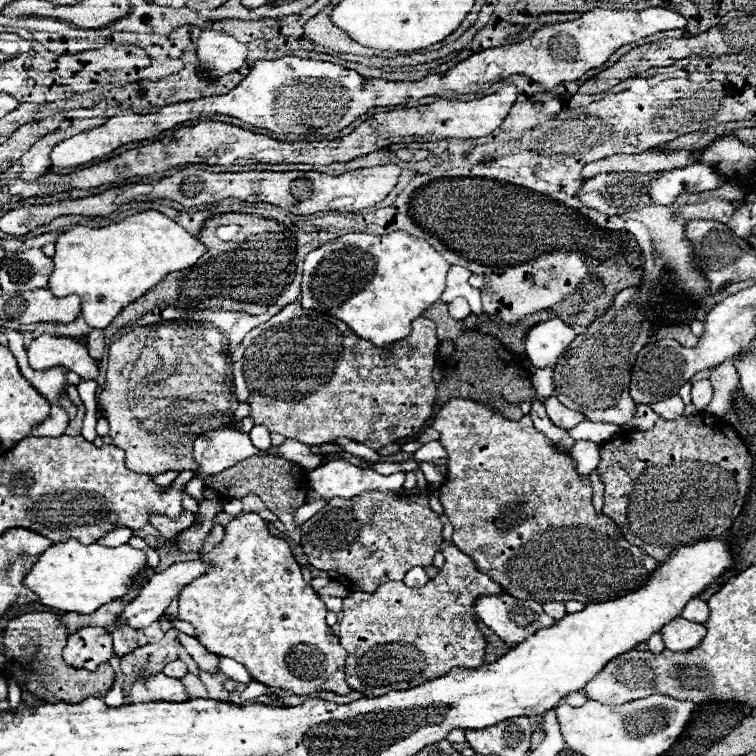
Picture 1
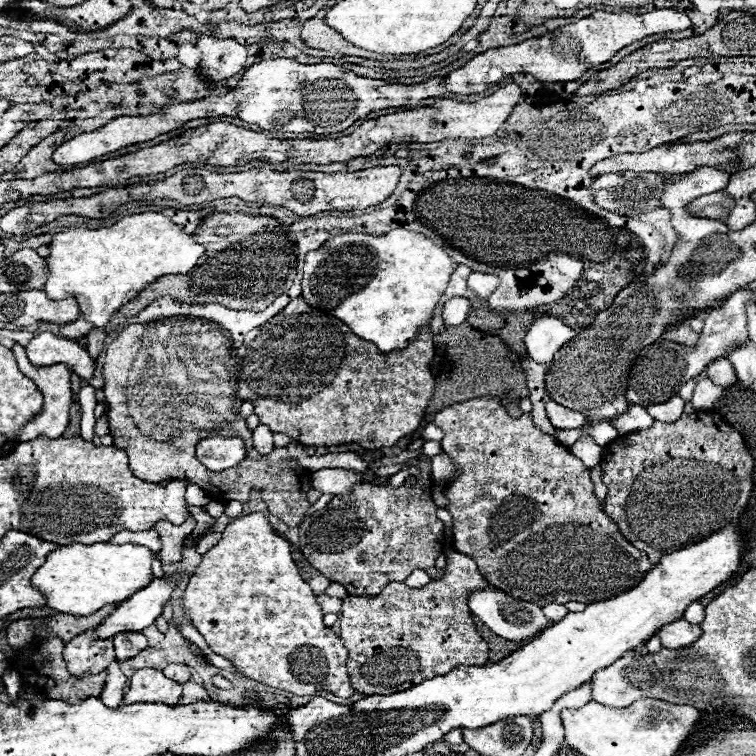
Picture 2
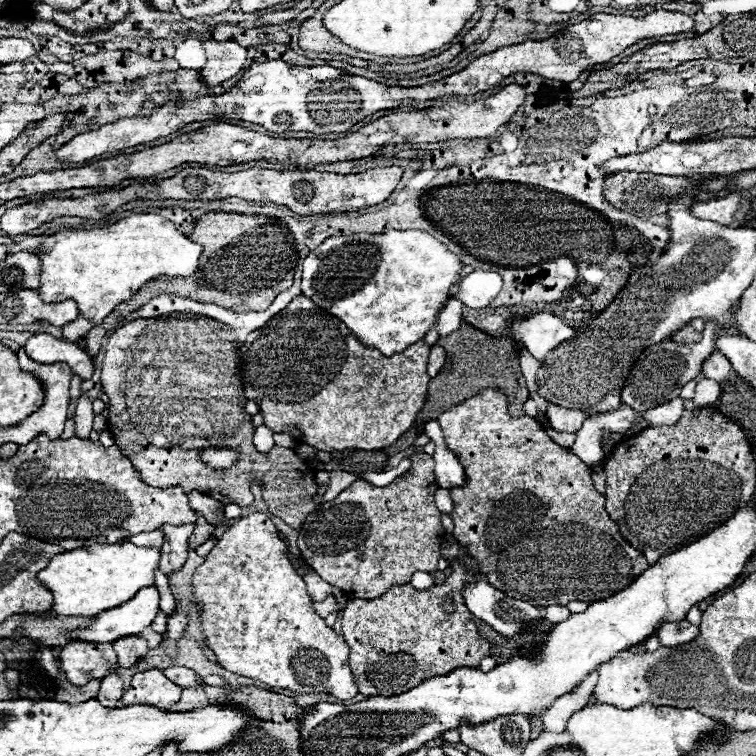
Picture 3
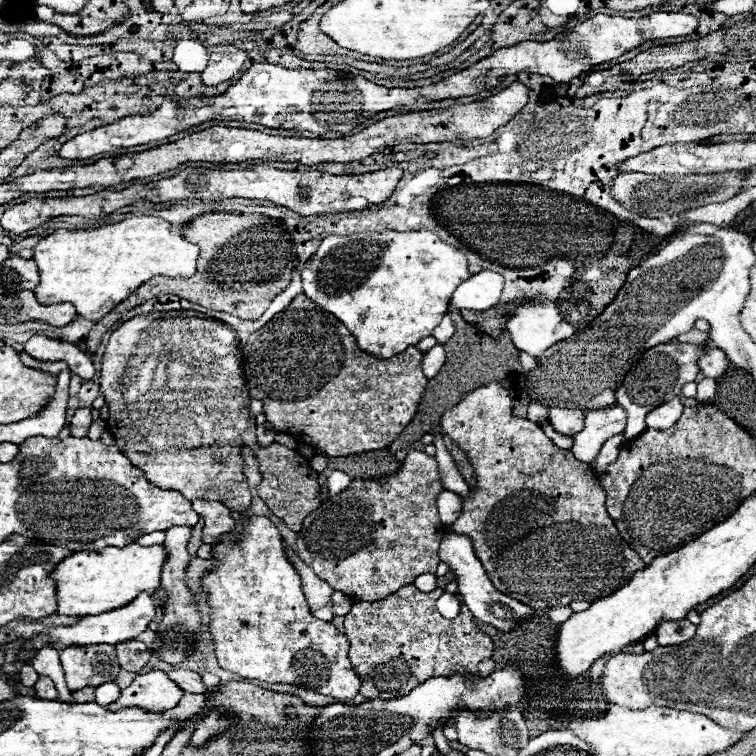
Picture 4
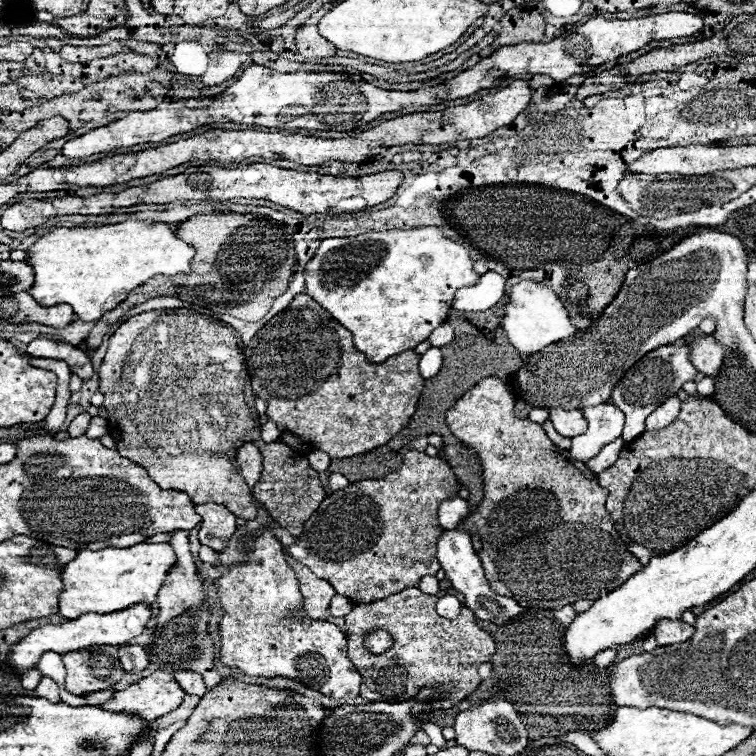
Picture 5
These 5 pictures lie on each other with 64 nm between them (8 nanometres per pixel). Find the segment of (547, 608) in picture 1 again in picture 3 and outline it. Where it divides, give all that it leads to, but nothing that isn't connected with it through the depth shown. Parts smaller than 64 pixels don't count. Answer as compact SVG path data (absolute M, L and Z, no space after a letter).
M546 606L544 608L544 618L558 624L570 616L570 610L566 606Z

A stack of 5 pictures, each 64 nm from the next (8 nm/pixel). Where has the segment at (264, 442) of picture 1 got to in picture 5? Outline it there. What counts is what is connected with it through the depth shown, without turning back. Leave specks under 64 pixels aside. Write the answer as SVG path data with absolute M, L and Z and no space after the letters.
M266 422L264 426L262 426L262 430L260 430L260 438L264 440L264 442L274 442L274 440L278 440L280 438L280 430L278 430L278 426L274 424L274 422Z

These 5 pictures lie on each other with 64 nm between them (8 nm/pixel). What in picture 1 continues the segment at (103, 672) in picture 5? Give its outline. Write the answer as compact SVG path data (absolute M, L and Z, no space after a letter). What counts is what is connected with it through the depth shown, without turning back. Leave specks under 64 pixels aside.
M86 626L68 636L64 646L64 660L74 668L96 670L98 664L108 662L112 656L112 638L106 628Z

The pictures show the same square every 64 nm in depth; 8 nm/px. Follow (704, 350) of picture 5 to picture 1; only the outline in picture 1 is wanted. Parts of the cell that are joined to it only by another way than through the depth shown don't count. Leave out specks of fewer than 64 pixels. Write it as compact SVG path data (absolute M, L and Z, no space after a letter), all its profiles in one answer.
M730 360L718 364L710 374L710 382L712 382L714 394L712 394L712 400L706 408L706 412L714 414L714 416L724 416L726 410L730 410L730 406L734 402L734 394L740 386L736 366Z

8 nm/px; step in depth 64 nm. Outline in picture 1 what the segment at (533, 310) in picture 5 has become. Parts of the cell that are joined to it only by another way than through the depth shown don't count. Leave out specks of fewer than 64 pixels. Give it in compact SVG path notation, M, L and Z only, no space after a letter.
M560 318L540 322L530 330L526 338L528 360L536 368L554 368L574 338L576 332Z

